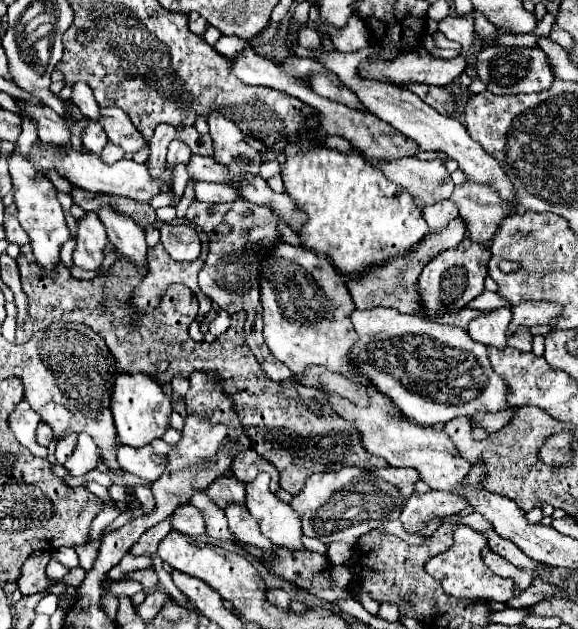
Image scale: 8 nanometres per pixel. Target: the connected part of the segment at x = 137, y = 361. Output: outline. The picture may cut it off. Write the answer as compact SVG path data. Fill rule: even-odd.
M24 245L20 249L16 263L20 267L22 289L30 301L28 319L22 327L16 329L18 343L26 343L34 333L44 331L52 323L78 321L86 323L98 335L102 335L112 357L116 359L116 369L120 373L144 373L154 377L162 385L168 385L174 375L184 375L186 379L190 379L194 371L216 373L218 381L222 383L222 391L234 403L240 423L250 437L254 449L266 461L276 465L276 469L280 471L280 487L288 493L296 495L312 473L336 471L340 467L378 469L388 465L386 461L382 461L380 465L378 457L370 455L362 445L358 447L358 451L352 445L346 447L346 439L352 443L352 433L358 431L348 431L348 421L344 421L340 415L334 415L334 409L330 407L330 403L326 403L324 391L308 389L294 381L276 383L266 377L254 355L250 355L250 351L246 351L244 347L244 311L238 311L230 317L228 331L222 333L214 343L196 343L188 335L188 325L197 316L198 301L184 285L172 285L152 315L142 315L142 319L138 319L138 323L132 327L126 325L130 323L130 319L124 317L128 315L128 311L122 311L122 303L128 299L132 285L140 281L140 275L136 269L130 267L124 257L118 259L106 275L100 275L92 281L74 279L68 269L66 275L44 277L34 261L30 245ZM160 361L168 363L166 371L156 369Z

